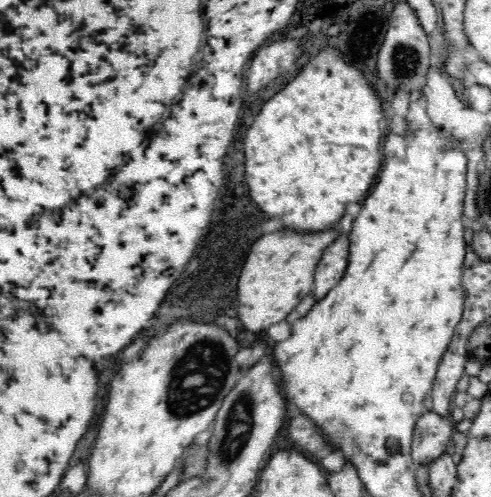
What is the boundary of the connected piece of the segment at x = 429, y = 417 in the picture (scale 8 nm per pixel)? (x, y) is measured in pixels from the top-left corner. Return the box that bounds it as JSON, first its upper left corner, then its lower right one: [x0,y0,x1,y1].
[411,411,454,464]

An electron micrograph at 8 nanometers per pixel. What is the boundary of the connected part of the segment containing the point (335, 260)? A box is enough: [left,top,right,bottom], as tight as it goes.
[314,236,348,302]

